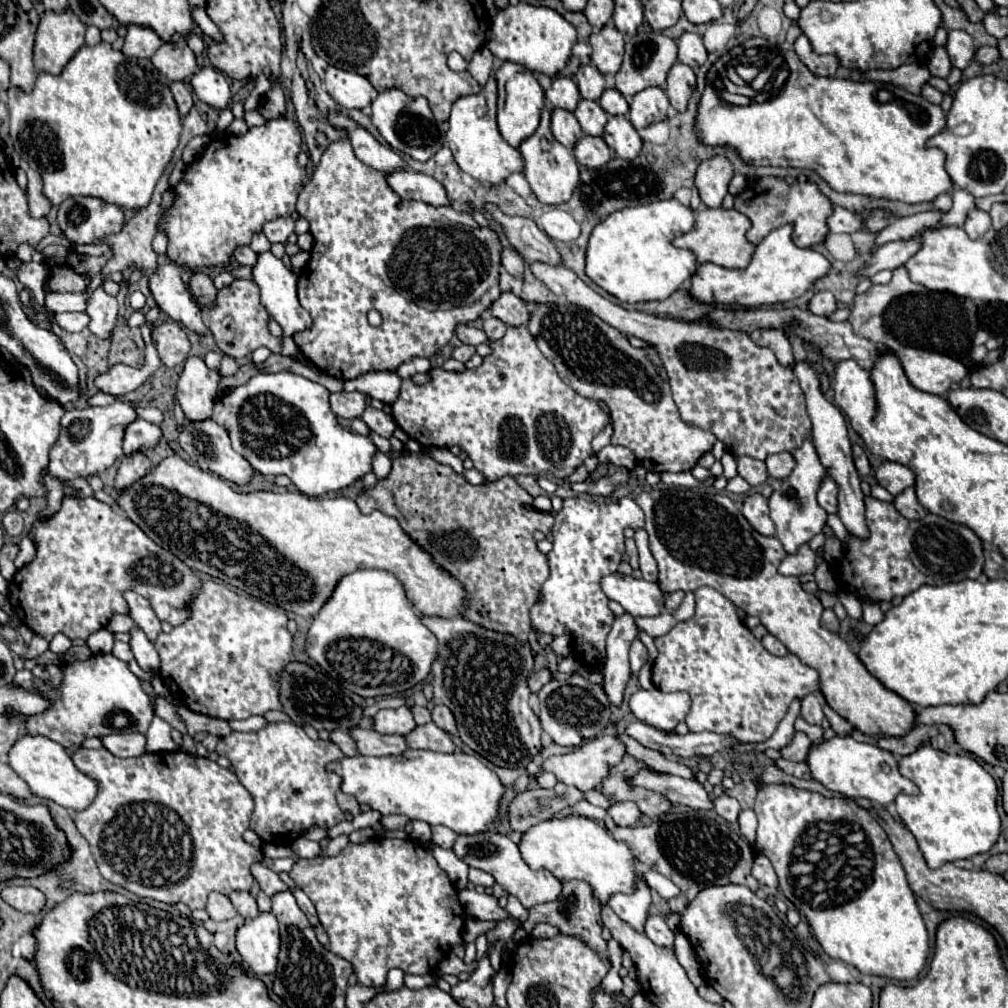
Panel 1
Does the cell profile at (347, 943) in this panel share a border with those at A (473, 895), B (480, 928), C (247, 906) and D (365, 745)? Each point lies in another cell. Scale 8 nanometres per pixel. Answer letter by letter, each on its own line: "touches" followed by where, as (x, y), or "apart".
A: touches (462, 905)
B: touches (462, 928)
C: apart
D: apart

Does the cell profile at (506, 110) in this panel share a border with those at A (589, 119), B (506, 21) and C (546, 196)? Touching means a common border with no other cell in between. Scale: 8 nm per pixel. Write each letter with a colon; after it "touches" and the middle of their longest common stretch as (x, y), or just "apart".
A: apart
B: touches (518, 63)
C: touches (535, 129)

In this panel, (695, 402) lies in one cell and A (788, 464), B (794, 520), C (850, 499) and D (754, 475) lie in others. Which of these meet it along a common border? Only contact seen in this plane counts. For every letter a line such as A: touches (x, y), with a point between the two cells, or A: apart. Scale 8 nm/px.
A: touches (777, 452)
B: touches (802, 444)
C: touches (804, 399)
D: touches (750, 456)

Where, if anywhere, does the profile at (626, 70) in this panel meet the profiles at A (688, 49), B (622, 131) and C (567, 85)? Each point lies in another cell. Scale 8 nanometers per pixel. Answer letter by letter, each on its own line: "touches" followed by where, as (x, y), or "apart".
A: touches (676, 49)
B: apart
C: apart

